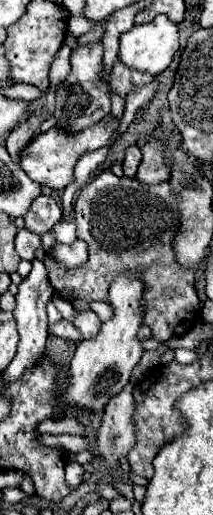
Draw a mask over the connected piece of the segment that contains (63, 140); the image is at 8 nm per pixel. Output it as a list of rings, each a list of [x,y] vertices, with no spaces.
[[[113,120],[109,124],[99,122],[93,128],[85,128],[85,132],[77,132],[77,136],[65,136],[65,132],[57,132],[57,128],[49,128],[47,132],[41,132],[39,136],[35,136],[25,146],[25,150],[21,152],[19,164],[27,172],[27,176],[31,176],[37,184],[49,186],[53,190],[63,190],[69,182],[73,182],[73,168],[75,168],[77,158],[85,152],[91,152],[91,150],[111,144],[117,128],[119,128],[117,120]]]

